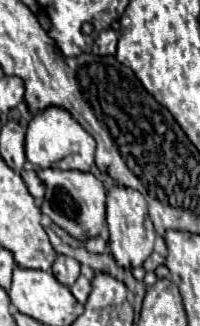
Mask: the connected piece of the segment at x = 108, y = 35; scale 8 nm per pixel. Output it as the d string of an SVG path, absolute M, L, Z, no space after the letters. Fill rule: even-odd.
M105 30L101 32L101 36L97 36L95 44L93 44L93 54L97 56L109 56L109 54L115 54L117 50L117 40L119 40L119 34L115 30Z

